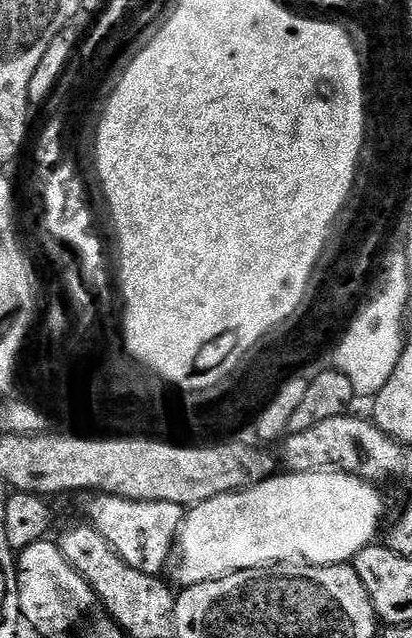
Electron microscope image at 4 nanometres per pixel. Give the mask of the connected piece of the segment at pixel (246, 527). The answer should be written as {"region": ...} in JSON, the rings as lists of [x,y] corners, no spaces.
{"region":[[[294,471],[274,474],[245,491],[232,491],[229,495],[200,503],[198,507],[190,507],[181,522],[181,530],[177,532],[172,582],[184,589],[256,567],[300,563],[322,567],[349,563],[353,556],[376,540],[373,538],[381,523],[381,495],[373,487],[376,486],[370,480],[349,475],[346,471]]]}

